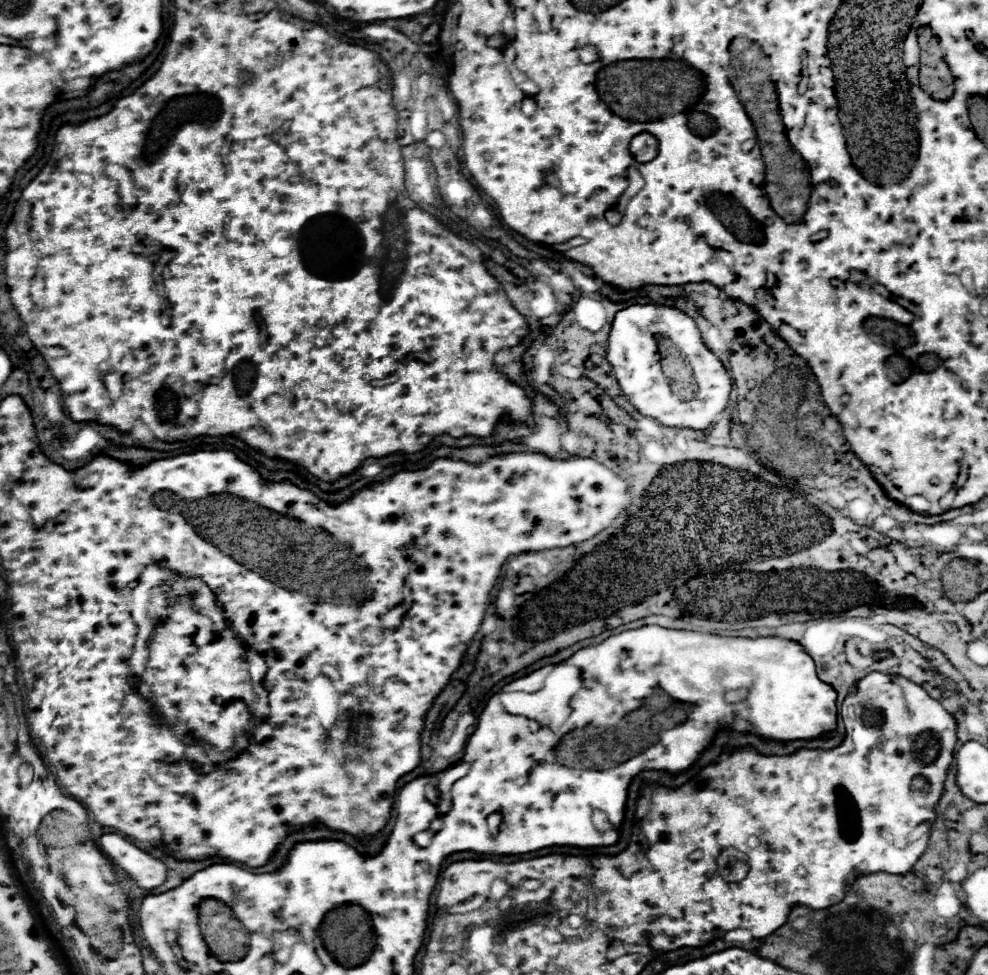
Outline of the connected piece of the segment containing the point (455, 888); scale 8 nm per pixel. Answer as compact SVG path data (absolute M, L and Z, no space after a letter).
M494 860L452 862L440 878L438 906L452 906L476 894L488 894L494 878L498 878L498 862Z

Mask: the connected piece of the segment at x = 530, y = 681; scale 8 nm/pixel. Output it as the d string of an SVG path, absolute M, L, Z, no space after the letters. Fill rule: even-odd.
M550 664L550 666L542 666L542 668L538 668L538 670L530 672L530 674L526 674L526 676L522 676L522 678L512 680L510 684L506 684L506 686L504 686L504 690L536 692L536 690L540 690L540 686L544 684L544 680L546 680L546 676L548 676L548 670L552 670L552 664Z

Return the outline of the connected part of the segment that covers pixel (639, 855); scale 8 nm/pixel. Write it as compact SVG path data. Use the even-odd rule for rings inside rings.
M870 672L870 674L866 674L866 676L864 676L864 678L860 678L860 680L858 680L858 682L856 682L856 692L854 692L854 694L848 694L848 696L846 696L846 698L844 698L844 702L842 702L842 708L840 708L840 716L842 716L842 722L844 722L844 728L846 728L846 734L844 734L844 740L842 740L842 744L838 744L838 746L836 746L836 748L832 748L832 750L808 750L808 748L800 748L800 750L796 750L796 752L792 752L792 754L786 754L786 756L764 756L764 754L758 754L758 752L756 752L756 750L754 750L754 748L752 748L752 746L744 746L744 748L736 748L736 750L722 750L722 754L720 754L720 756L718 756L718 760L716 760L716 762L714 762L714 764L710 764L710 766L704 766L704 768L700 768L700 770L698 770L698 774L696 774L696 776L694 776L694 778L692 778L692 780L688 780L688 782L686 782L686 784L682 784L682 786L678 786L678 788L666 788L666 786L654 786L654 784L644 784L644 786L642 786L642 788L640 788L640 796L638 796L638 800L636 800L636 820L638 820L638 824L636 824L636 826L634 826L634 834L632 834L632 838L630 838L630 844L628 844L628 846L626 846L626 848L624 848L624 850L622 850L622 852L620 852L620 854L616 854L616 856L604 856L604 854L596 854L596 856L594 856L594 858L592 858L592 862L590 862L590 860L588 860L588 858L586 858L586 856L582 856L582 878L584 878L584 880L586 880L586 882L588 882L588 884L594 884L594 888L596 888L596 892L598 892L598 896L600 896L600 902L606 902L606 904L604 904L604 906L608 906L608 904L610 904L610 902L614 902L614 898L634 898L634 914L630 914L630 912L626 912L626 914L624 914L624 912L618 912L618 916L620 916L620 918L618 918L618 924L616 924L616 928L622 928L622 930L618 930L618 932L616 932L616 930L614 930L614 936L618 936L618 938L616 938L616 940L620 940L620 942L622 942L622 944L646 944L646 946L650 946L650 948L652 948L652 950L654 950L654 952L668 952L668 950L676 950L676 948L682 948L682 946L704 946L704 944L706 944L706 940L708 940L708 936L714 936L714 938L716 938L716 936L722 936L722 934L724 934L724 932L728 932L728 930L734 930L734 928L746 928L746 930L750 930L750 932L752 932L752 936L754 936L754 938L766 938L766 936L770 936L770 934L772 934L772 932L774 932L774 930L778 930L778 928L780 928L780 926L782 926L782 924L784 924L784 922L786 922L786 918L788 918L788 912L790 912L790 908L792 908L792 906L796 906L796 904L804 904L804 906L810 906L810 908L814 908L814 910L822 910L822 908L828 908L828 906L832 906L832 904L838 904L838 902L840 902L840 900L842 900L842 898L844 898L844 896L846 896L846 890L848 890L848 886L850 886L850 884L852 884L852 882L854 882L854 880L856 880L856 878L858 878L858 876L862 876L862 874L872 874L872 872L890 872L890 874L906 874L906 872L910 872L910 870L912 870L912 866L914 866L914 864L916 864L916 860L918 860L918 858L920 858L920 854L922 854L922 852L924 852L924 850L926 850L926 844L928 844L928 836L930 836L930 834L928 834L928 830L930 830L930 826L932 826L932 822L934 822L934 820L936 820L936 804L938 804L938 800L940 800L940 796L942 796L942 790L944 790L944 780L946 780L946 774L948 774L948 768L950 768L950 764L952 764L952 758L954 758L954 748L956 748L956 720L954 720L954 716L952 716L952 714L950 714L950 712L946 712L946 708L944 708L944 706L942 706L942 704L940 704L940 702L938 702L938 700L934 700L934 698L932 698L932 696L928 696L928 692L926 692L926 690L924 690L924 688L922 688L922 686L918 686L918 684L914 684L914 682L912 682L912 680L908 680L908 678L904 678L904 676L888 676L888 674L882 674L882 672ZM924 822L926 822L926 844L922 844L922 842L914 842L914 840L912 840L912 838L910 838L910 834L912 834L912 832L914 832L914 828L916 828L916 826L920 826L920 824L924 824ZM724 848L736 848L736 850L740 850L740 852L744 852L744 854L746 854L746 856L748 856L748 866L750 866L750 870L748 870L748 874L746 874L746 878L744 878L744 880L740 880L740 882L726 882L726 880L722 880L722 876L720 876L720 874L718 874L718 870L716 870L716 856L718 856L718 854L720 854L720 852L722 852L722 850L724 850Z

